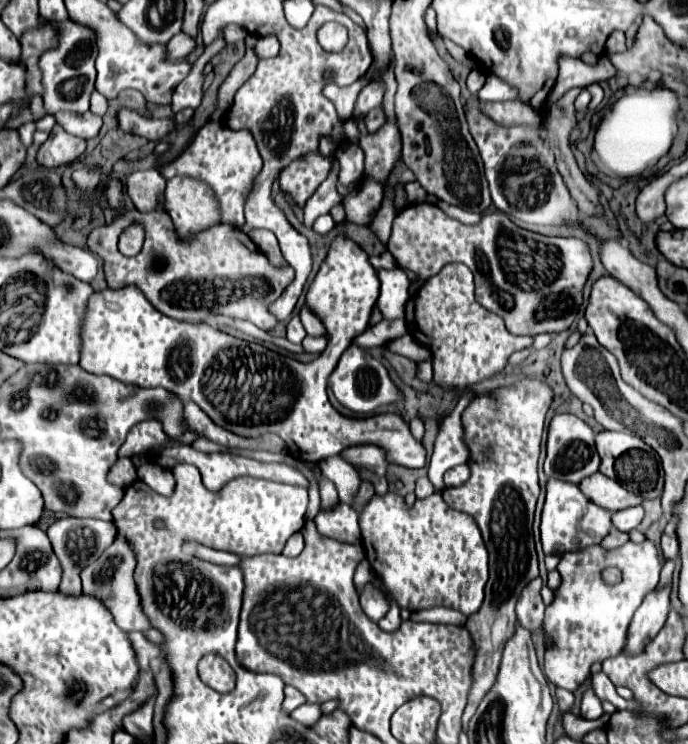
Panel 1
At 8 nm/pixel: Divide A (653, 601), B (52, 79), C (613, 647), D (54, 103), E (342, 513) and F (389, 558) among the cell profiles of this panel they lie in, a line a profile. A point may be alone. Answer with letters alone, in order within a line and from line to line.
A
B D
C
E
F

